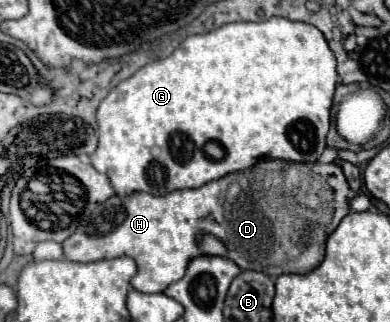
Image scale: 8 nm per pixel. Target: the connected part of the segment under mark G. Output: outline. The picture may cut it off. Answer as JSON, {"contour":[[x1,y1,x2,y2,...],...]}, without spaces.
{"contour":[[270,18,264,22,232,22,224,24,208,34,188,36,178,50,166,50,150,64,140,66,128,78,124,78,102,102,96,112,98,120,98,148,90,156,92,166,106,174,118,196,130,196,134,192,148,192,152,196,166,196,182,188,200,188,216,178,222,178,230,172,244,170,252,166,258,158,280,158,290,162,316,162,326,148,326,132,330,126,330,106,336,88,336,58,328,48,322,32,304,22,292,22,286,18]]}

